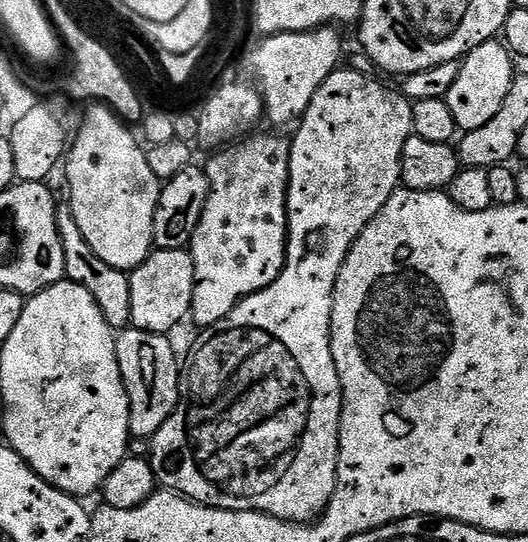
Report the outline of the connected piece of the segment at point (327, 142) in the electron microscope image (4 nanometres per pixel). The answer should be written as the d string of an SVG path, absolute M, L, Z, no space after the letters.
M340 67L335 72L329 75L329 79L325 79L325 83L321 83L321 87L317 91L317 95L313 95L311 105L303 112L301 120L298 122L295 137L290 138L291 154L289 155L289 183L287 184L287 258L283 264L283 270L277 275L277 279L269 287L265 287L261 291L257 291L253 295L242 298L237 307L233 307L233 311L229 311L229 315L225 315L225 319L221 319L217 323L206 326L202 330L203 333L191 345L191 350L187 353L187 361L182 362L181 372L179 374L179 402L173 411L173 415L169 415L169 419L165 419L165 423L154 437L150 438L151 453L149 452L149 460L153 471L155 472L155 480L164 490L172 493L178 493L180 497L186 497L188 501L196 501L199 505L207 505L210 509L228 509L229 511L249 511L250 513L268 513L270 517L276 517L278 521L292 521L298 525L314 523L322 517L327 509L328 503L331 502L331 496L335 490L337 483L337 465L339 464L339 424L341 423L341 411L343 410L343 388L341 387L341 379L337 375L337 367L333 363L333 351L331 350L331 316L333 315L333 295L335 294L335 284L337 283L337 275L341 271L341 267L345 263L345 259L351 250L351 244L361 235L361 231L365 231L367 224L375 218L377 211L381 211L381 207L385 207L387 200L392 197L396 189L401 185L401 155L405 143L413 136L411 124L413 123L413 111L411 110L412 102L408 101L398 88L387 85L382 85L378 81L378 76L361 75L357 71L353 71L349 67Z

